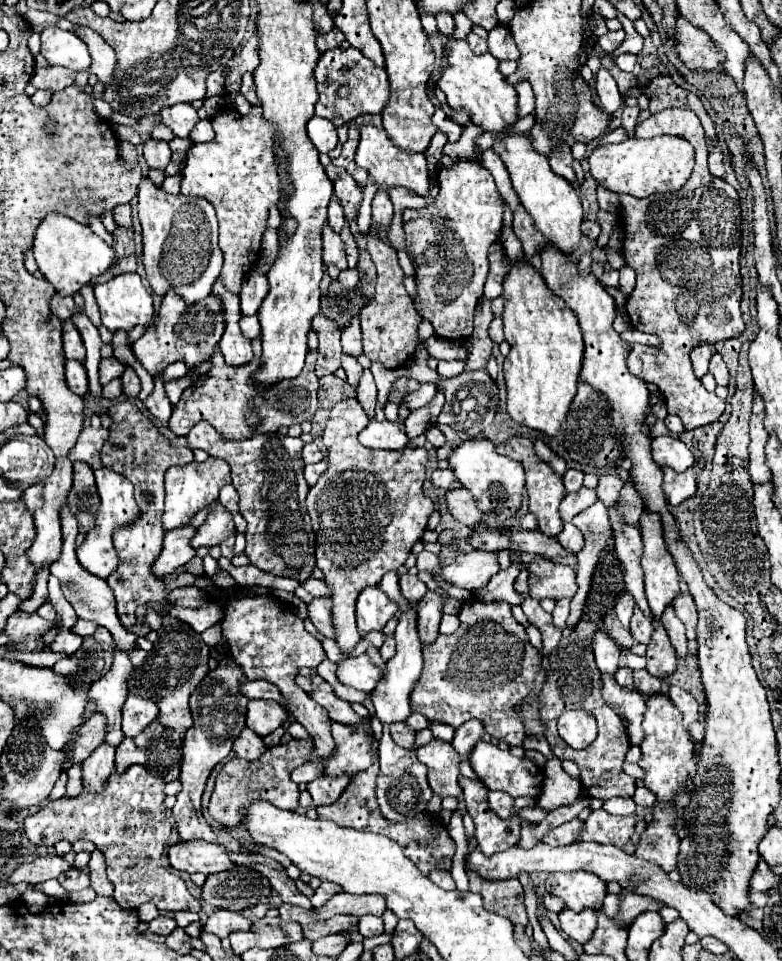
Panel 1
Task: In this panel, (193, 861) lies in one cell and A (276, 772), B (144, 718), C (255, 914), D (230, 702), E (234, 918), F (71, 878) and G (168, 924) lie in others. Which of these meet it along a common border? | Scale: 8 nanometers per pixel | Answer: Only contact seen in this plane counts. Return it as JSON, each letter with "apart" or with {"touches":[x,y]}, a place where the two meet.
{"A":"apart","B":"apart","C":"apart","D":{"touches":[199,838]},"E":"apart","F":"apart","G":"apart"}

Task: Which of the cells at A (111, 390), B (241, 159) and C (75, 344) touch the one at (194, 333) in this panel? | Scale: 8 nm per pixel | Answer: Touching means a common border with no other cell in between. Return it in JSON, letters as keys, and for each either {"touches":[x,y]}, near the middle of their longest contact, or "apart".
{"A":"apart","B":{"touches":[225,323]},"C":"apart"}

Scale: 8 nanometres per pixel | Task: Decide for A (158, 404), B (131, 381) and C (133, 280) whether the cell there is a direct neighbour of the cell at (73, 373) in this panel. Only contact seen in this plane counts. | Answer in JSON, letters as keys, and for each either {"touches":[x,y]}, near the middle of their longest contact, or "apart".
{"A":"apart","B":"apart","C":"apart"}

